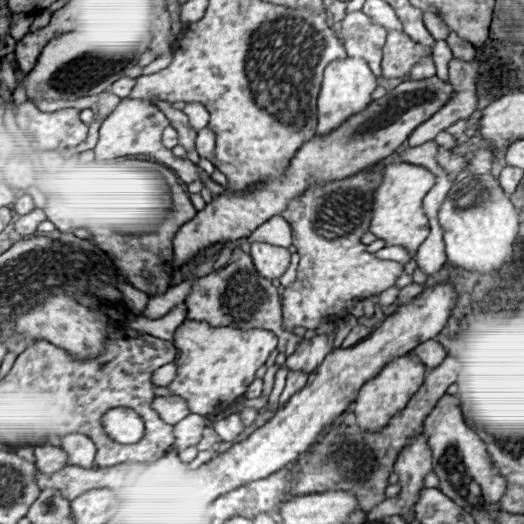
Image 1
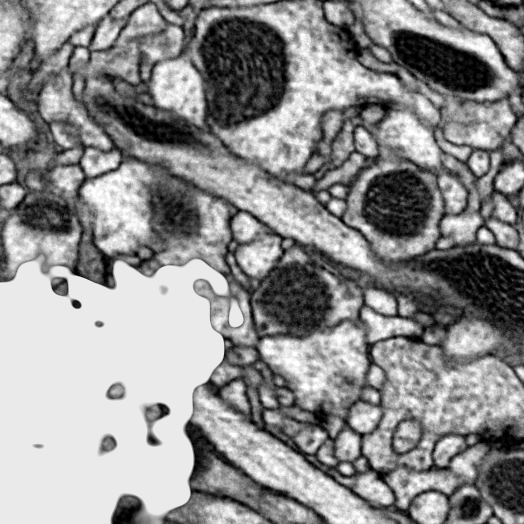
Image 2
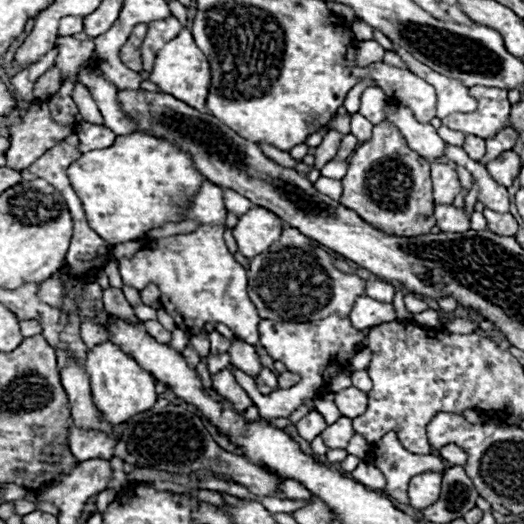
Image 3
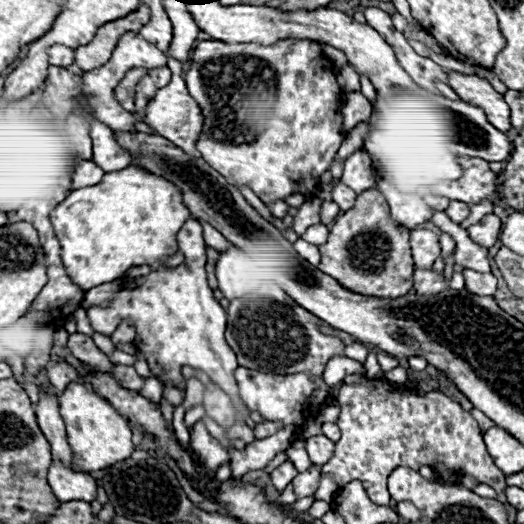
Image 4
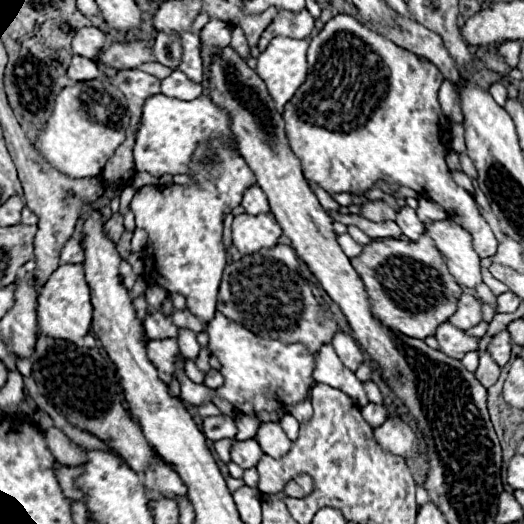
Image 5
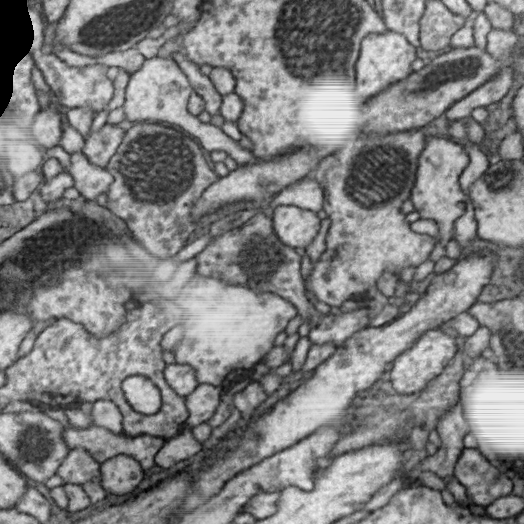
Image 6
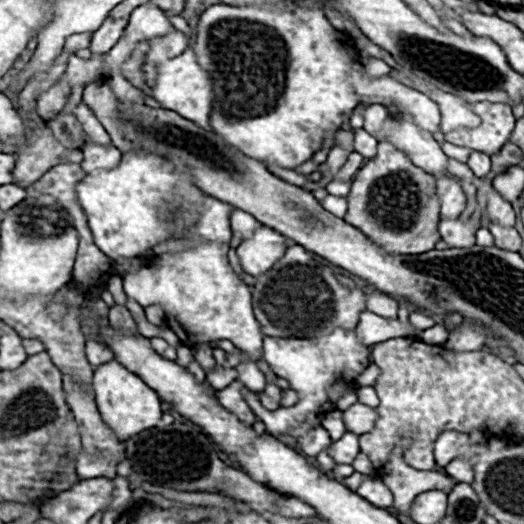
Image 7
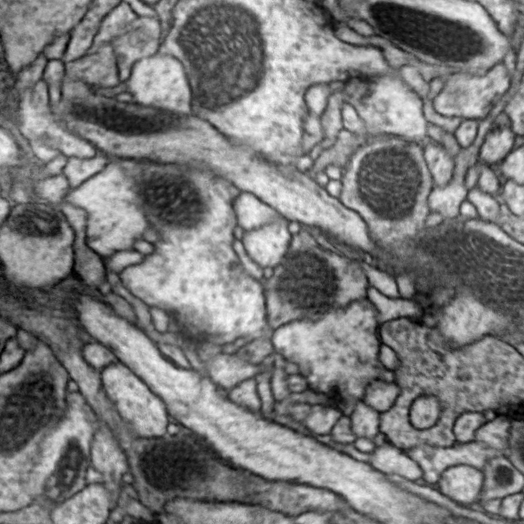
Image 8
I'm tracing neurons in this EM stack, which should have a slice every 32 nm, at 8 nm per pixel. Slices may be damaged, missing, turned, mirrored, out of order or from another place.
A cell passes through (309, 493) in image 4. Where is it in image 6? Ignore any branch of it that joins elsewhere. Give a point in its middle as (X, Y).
(202, 401)

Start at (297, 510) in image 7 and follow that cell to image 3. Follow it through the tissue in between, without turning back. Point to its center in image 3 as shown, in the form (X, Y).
(291, 489)

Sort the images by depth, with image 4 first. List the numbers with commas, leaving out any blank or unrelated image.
4, 3, 7, 5, 2, 8, 1, 6

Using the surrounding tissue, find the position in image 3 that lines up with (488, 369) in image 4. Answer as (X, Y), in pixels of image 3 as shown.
(521, 310)

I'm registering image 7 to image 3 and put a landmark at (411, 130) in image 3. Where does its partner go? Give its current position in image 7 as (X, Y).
(416, 147)

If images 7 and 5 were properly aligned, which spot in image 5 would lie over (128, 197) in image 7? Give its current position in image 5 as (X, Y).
(182, 127)

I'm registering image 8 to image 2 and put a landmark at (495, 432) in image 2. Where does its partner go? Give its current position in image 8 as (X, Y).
(512, 406)

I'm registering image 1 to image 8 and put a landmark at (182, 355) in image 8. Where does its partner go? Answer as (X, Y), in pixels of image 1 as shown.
(350, 334)

